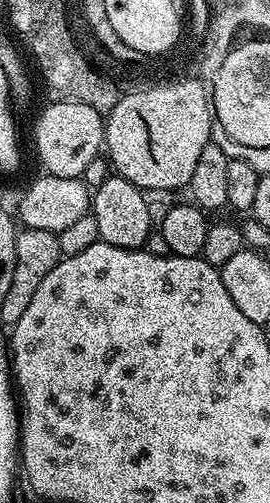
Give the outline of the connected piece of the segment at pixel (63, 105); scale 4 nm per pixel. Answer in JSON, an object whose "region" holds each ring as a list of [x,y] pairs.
{"region":[[[53,101],[41,111],[33,127],[33,143],[37,146],[37,159],[48,174],[55,177],[80,179],[91,160],[100,156],[105,141],[105,119],[102,112],[91,105]]]}

